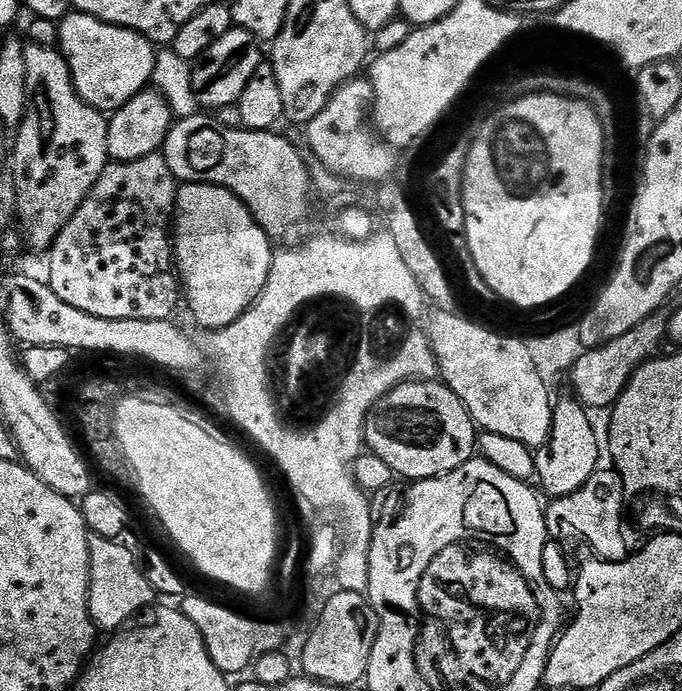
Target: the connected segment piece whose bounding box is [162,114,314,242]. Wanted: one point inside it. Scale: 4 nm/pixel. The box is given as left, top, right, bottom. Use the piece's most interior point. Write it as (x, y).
(264, 170)

